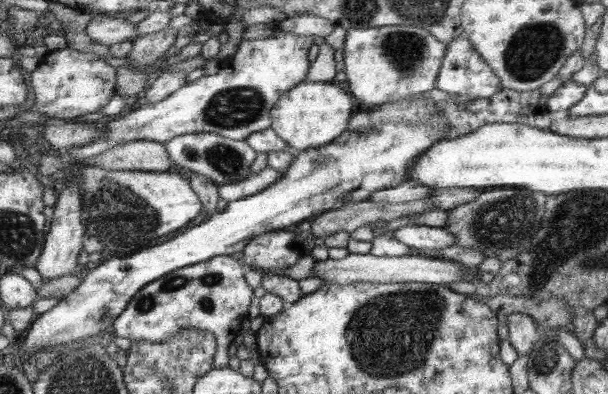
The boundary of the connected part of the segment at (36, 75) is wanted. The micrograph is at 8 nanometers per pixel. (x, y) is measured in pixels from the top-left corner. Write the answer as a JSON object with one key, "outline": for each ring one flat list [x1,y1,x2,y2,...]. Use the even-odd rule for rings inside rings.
{"outline":[[69,47,52,50,40,59,37,68,30,73,35,97,31,109,42,116,60,120,71,120,100,112,117,94,116,73,115,67,92,52,83,53]]}

